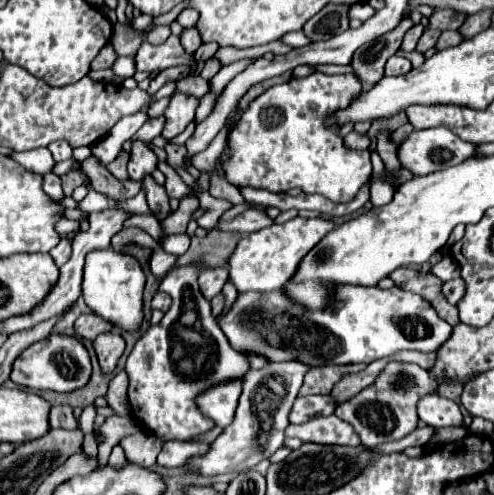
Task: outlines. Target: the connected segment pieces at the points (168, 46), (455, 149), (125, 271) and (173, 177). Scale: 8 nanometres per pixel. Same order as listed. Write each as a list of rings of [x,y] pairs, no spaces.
[[[169,36],[167,42],[159,44],[159,46],[143,42],[141,48],[137,50],[135,64],[137,64],[139,72],[143,72],[143,70],[153,72],[153,70],[165,70],[165,68],[171,68],[177,64],[191,66],[193,56],[187,54],[187,60],[185,60],[185,50],[181,46],[179,36]]]
[[[427,128],[427,130],[413,130],[401,144],[397,146],[399,162],[405,170],[409,170],[413,176],[427,176],[439,170],[445,170],[449,166],[461,164],[469,156],[475,154],[475,144],[469,144],[455,136],[449,128]]]
[[[111,248],[95,250],[87,254],[85,276],[83,276],[83,298],[85,304],[107,322],[123,332],[137,332],[143,320],[143,286],[145,274],[139,262],[127,254],[113,252]]]
[[[159,162],[157,168],[159,168],[159,170],[165,174],[165,178],[167,178],[167,180],[165,180],[165,190],[167,190],[167,194],[169,194],[171,198],[179,198],[179,200],[181,200],[183,196],[189,194],[191,188],[179,178],[179,174],[177,174],[167,162]]]

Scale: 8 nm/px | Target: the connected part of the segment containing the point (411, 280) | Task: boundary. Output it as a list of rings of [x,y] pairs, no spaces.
[[[397,268],[395,272],[391,272],[391,278],[395,280],[395,284],[403,290],[415,292],[419,296],[423,296],[425,300],[431,302],[431,306],[437,310],[437,314],[447,320],[451,326],[455,326],[459,322],[459,314],[457,314],[457,306],[449,304],[441,286],[443,282],[431,274],[431,272],[421,272],[415,268]]]

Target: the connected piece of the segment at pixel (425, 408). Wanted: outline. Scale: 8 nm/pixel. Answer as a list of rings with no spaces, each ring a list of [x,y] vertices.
[[[439,394],[423,396],[419,400],[419,418],[431,428],[461,426],[463,420],[459,404],[449,398],[441,398]]]

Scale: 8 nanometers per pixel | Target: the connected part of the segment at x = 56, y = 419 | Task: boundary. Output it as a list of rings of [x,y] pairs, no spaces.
[[[53,406],[49,420],[51,420],[51,428],[69,428],[69,430],[77,428],[77,420],[71,408],[67,406]]]

